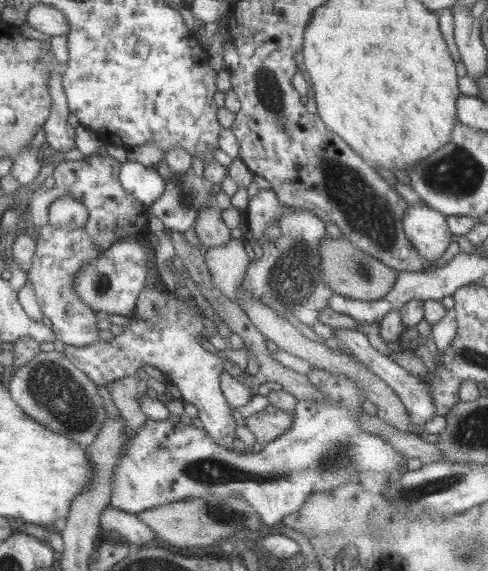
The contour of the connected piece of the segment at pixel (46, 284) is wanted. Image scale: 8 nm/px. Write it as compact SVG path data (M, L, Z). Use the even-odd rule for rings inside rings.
M47 225L39 233L35 258L31 263L29 278L33 282L36 296L44 316L52 322L53 330L59 341L73 346L89 346L101 342L99 338L99 312L82 300L82 295L75 289L75 280L79 272L93 264L105 251L98 248L96 241L86 228L62 230L57 226Z

